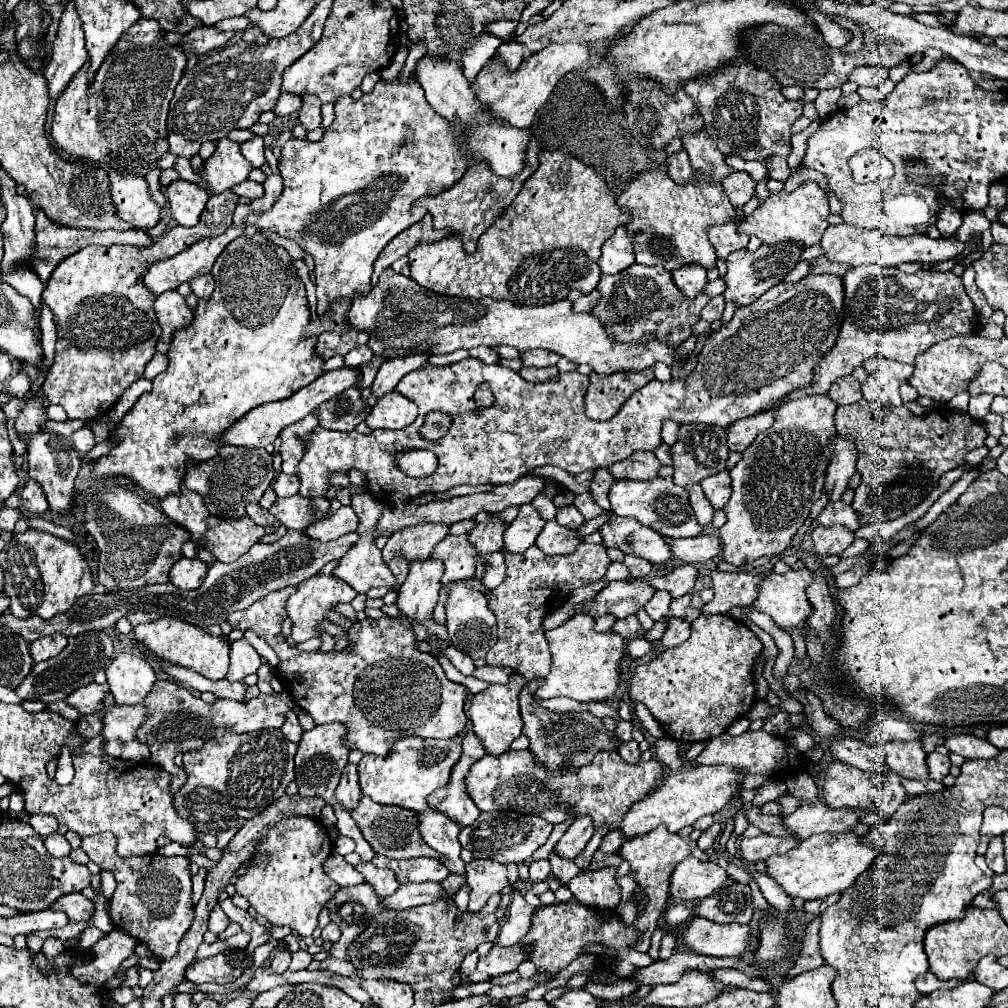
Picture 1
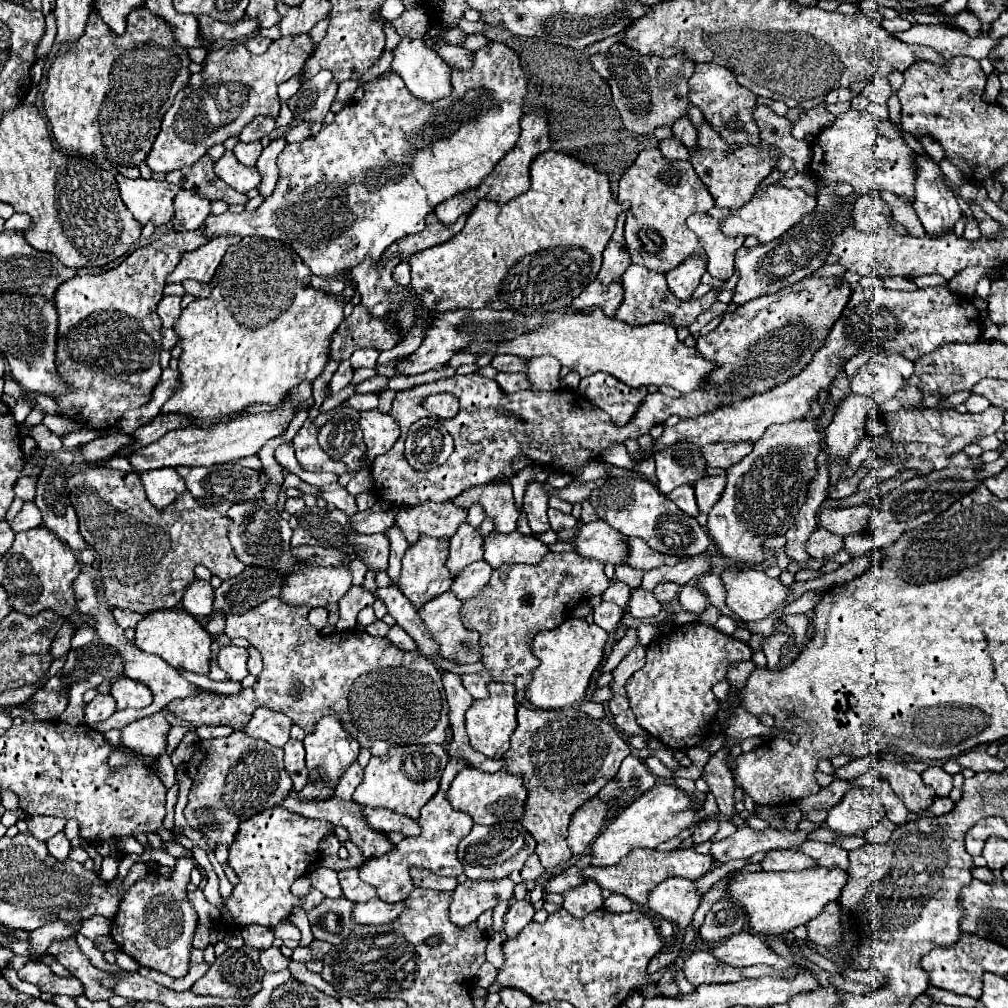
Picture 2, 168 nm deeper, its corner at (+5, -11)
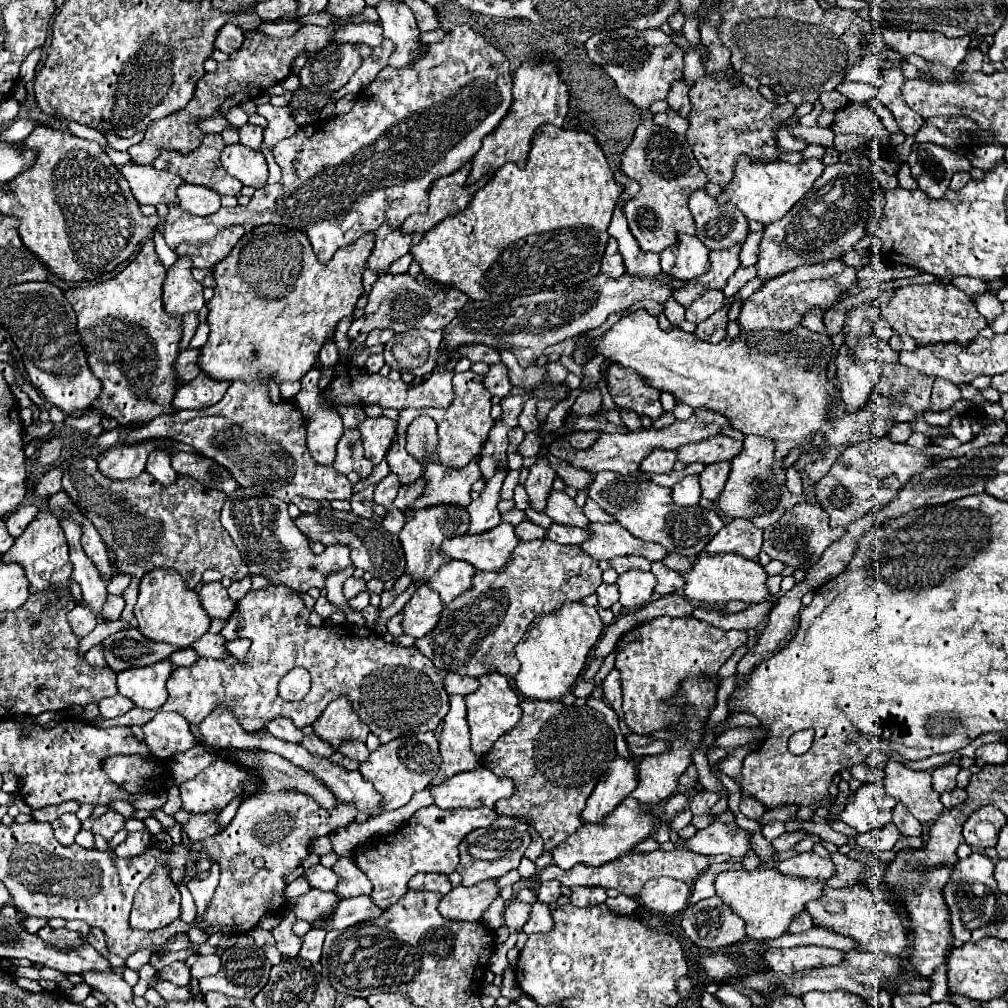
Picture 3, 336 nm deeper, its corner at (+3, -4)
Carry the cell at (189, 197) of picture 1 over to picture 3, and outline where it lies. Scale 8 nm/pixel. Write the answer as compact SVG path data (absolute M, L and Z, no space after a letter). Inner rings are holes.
M181 184L177 188L177 198L179 198L179 206L193 216L209 216L221 208L219 194L205 186Z

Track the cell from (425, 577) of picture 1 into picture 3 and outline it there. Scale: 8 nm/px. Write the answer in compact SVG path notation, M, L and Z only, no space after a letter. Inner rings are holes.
M433 506L433 508L425 508L425 510L417 510L413 520L407 520L399 540L405 552L405 560L407 560L407 570L405 574L411 576L413 584L415 582L429 582L429 578L439 572L439 568L443 564L449 562L449 556L445 556L441 552L441 544L443 540L455 536L455 534L465 534L469 528L469 514L465 508L457 508L457 506Z

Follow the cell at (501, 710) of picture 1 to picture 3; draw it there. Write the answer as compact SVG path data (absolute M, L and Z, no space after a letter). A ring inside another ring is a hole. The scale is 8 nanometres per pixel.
M499 672L483 674L479 676L479 682L481 688L465 696L465 704L467 704L467 722L471 730L471 750L483 756L485 752L489 752L489 748L493 748L495 740L499 740L505 732L515 728L515 724L521 720L521 706L519 706L521 702L515 690L509 686L509 680Z

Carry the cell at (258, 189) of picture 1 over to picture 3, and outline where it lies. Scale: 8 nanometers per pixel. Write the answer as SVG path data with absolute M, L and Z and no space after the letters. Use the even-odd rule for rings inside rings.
M205 134L203 138L203 144L195 150L195 152L189 152L189 154L179 154L179 152L161 152L161 156L153 162L153 166L157 170L169 170L173 174L179 174L183 178L183 182L189 182L189 184L197 184L197 186L205 186L205 188L213 188L215 192L219 192L221 196L227 194L227 196L239 196L241 194L241 188L243 184L229 176L223 166L221 166L221 152L223 152L225 144L223 144L223 138L221 134Z

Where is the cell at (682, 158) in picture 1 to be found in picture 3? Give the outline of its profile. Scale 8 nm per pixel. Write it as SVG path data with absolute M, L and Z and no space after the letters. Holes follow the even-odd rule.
M671 110L665 112L665 114L655 114L653 120L655 120L659 126L665 126L665 128L669 128L671 132L677 132L677 134L681 134L681 136L685 136L685 132L687 132L687 128L689 128L687 120L683 120L679 114L675 114L675 112L671 112Z

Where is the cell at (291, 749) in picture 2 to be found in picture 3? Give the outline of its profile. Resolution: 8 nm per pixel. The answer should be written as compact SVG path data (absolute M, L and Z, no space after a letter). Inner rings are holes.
M305 736L303 740L301 740L301 746L305 748L305 750L309 750L309 752L313 752L313 754L317 754L317 756L325 756L325 758L329 758L335 750L329 746L329 744L323 744L323 740L319 740L317 736Z

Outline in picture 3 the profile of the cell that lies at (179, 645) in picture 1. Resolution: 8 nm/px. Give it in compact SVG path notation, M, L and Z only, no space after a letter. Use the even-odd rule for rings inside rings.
M157 568L145 574L139 588L139 600L135 604L135 618L137 630L145 638L153 642L177 644L179 648L189 648L193 640L199 640L199 636L207 634L211 624L211 618L201 608L197 594L185 588L181 576L173 568Z

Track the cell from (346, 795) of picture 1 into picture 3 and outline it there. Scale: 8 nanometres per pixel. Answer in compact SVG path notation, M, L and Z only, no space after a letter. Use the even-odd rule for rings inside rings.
M343 742L341 748L339 748L339 752L341 752L343 756L351 758L351 760L361 762L361 764L369 758L369 750L367 750L367 746L365 746L363 742Z

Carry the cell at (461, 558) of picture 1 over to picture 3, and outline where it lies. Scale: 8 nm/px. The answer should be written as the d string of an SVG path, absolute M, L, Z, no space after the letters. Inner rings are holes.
M501 470L501 472L497 472L497 476L487 480L485 490L481 492L481 498L473 500L467 506L467 512L469 512L469 530L467 530L467 534L469 536L487 532L487 530L495 528L501 522L501 514L497 512L497 502L501 500L499 490L501 490L505 474L507 472Z

